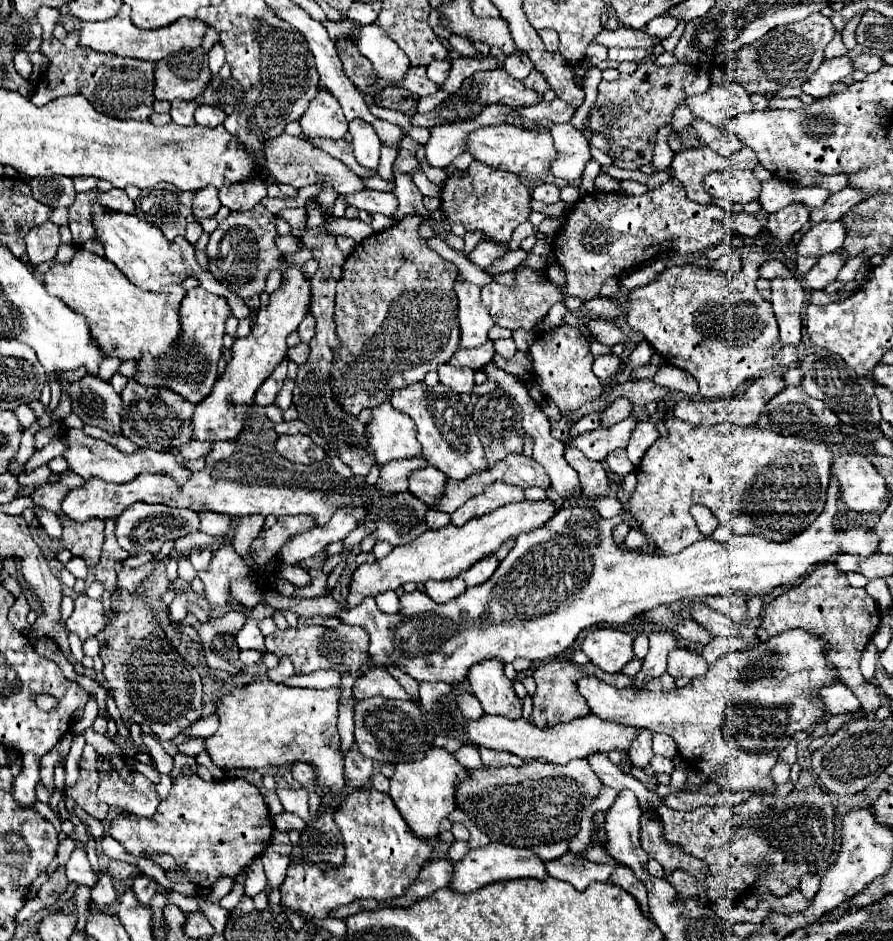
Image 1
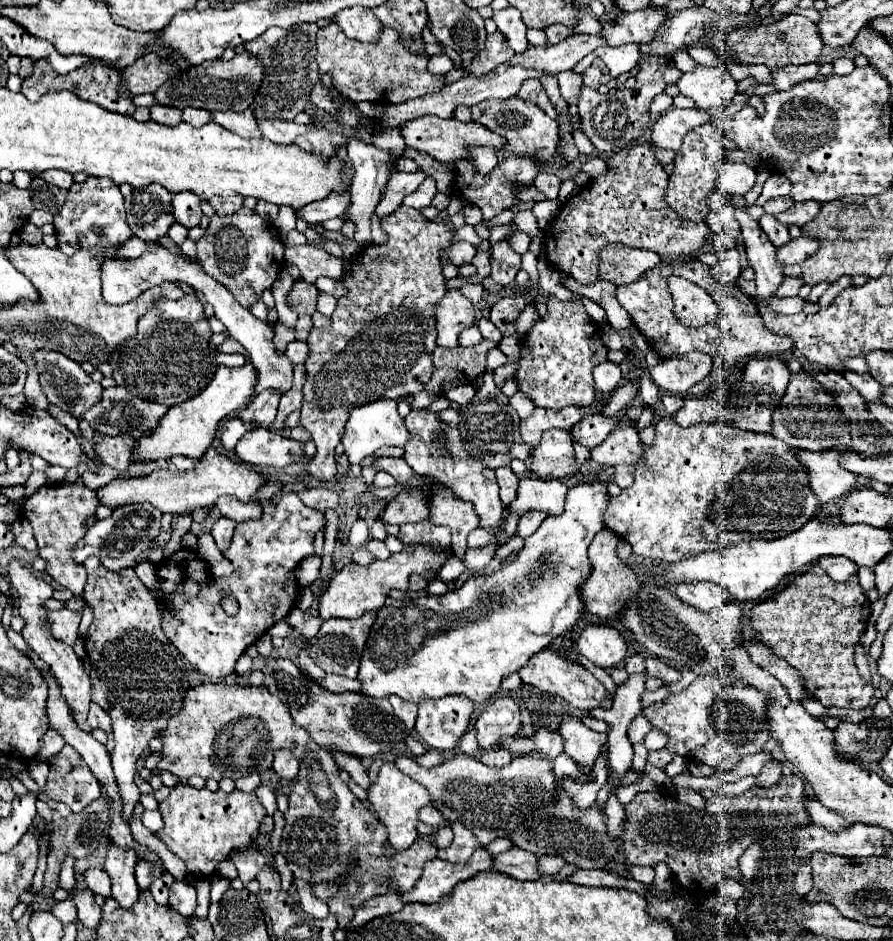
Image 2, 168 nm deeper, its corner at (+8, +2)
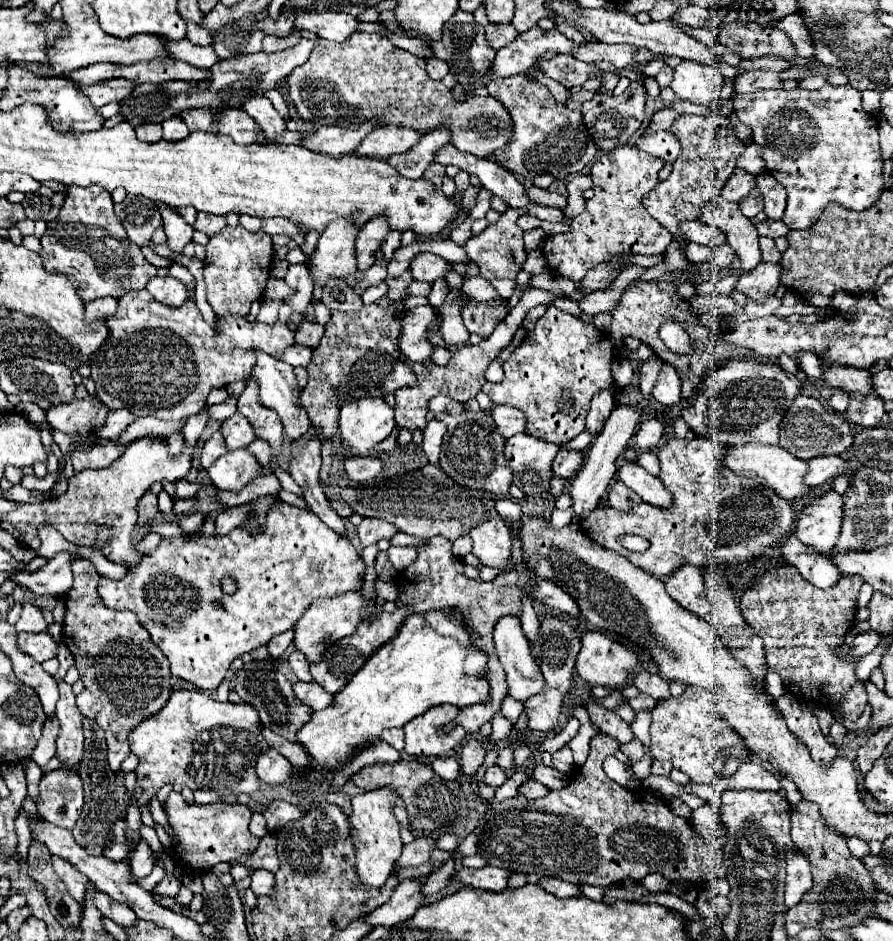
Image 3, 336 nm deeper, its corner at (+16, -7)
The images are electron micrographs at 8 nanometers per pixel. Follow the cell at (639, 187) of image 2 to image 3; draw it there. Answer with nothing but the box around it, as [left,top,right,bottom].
[544,146,672,284]

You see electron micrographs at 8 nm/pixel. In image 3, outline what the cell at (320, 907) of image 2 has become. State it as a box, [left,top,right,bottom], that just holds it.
[250,870,274,896]

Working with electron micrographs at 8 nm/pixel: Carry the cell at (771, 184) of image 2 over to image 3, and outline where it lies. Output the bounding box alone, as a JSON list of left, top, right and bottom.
[740,198,762,218]

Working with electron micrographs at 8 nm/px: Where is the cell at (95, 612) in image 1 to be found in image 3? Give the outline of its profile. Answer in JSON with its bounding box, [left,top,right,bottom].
[18,632,58,662]

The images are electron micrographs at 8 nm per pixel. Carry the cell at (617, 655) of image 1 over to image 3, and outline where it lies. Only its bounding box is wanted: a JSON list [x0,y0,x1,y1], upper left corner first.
[576,632,638,688]

